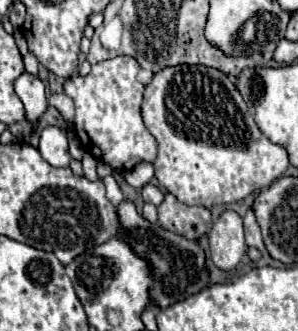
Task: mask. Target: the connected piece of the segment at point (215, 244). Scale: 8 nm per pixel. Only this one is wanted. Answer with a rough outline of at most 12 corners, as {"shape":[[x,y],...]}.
{"shape":[[223,212],[209,230],[213,264],[233,270],[247,252],[243,218]]}

